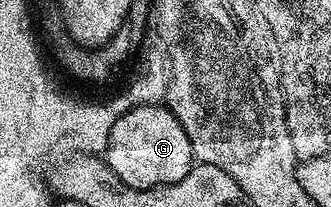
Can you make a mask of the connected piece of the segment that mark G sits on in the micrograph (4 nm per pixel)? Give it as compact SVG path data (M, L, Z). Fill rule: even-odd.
M156 103L134 105L124 111L111 125L109 146L103 152L105 163L131 189L151 189L155 185L171 185L183 181L195 166L191 141L179 125L179 121L169 112L168 106Z

